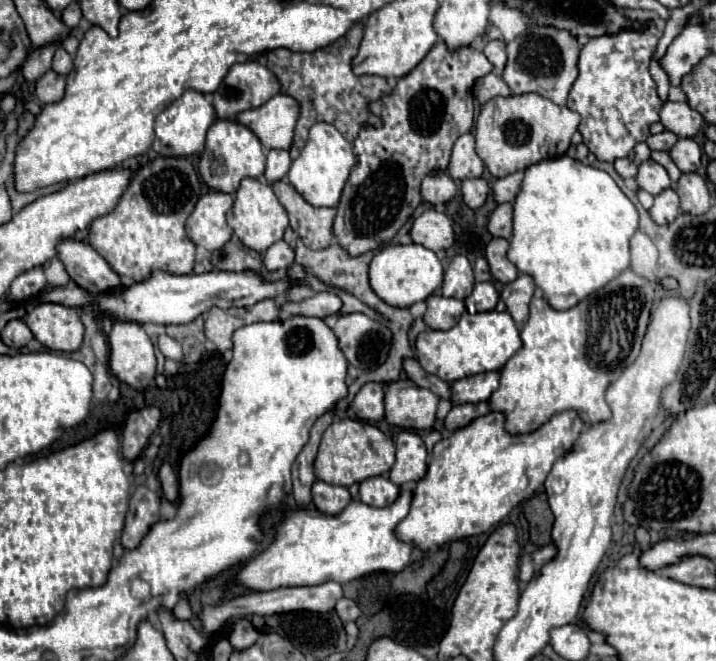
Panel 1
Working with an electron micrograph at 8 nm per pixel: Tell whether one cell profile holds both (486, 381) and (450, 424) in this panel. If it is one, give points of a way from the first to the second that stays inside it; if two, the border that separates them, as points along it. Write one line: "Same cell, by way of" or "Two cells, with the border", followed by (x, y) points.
Two cells, with the border (454, 405), (466, 403), (478, 404), (480, 401), (489, 401)

